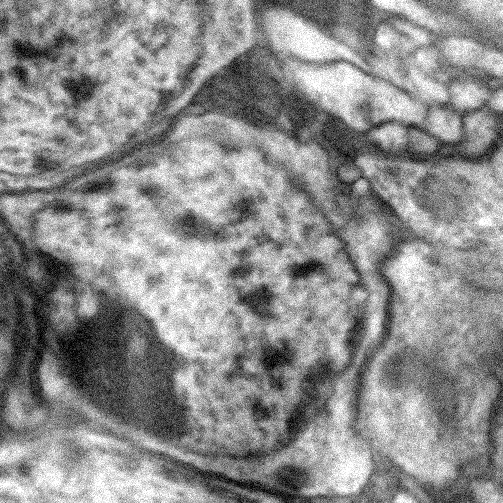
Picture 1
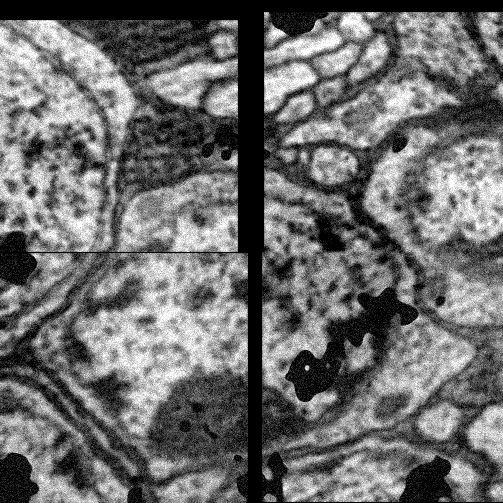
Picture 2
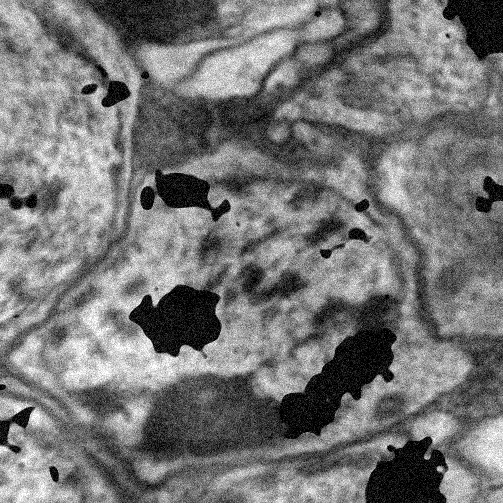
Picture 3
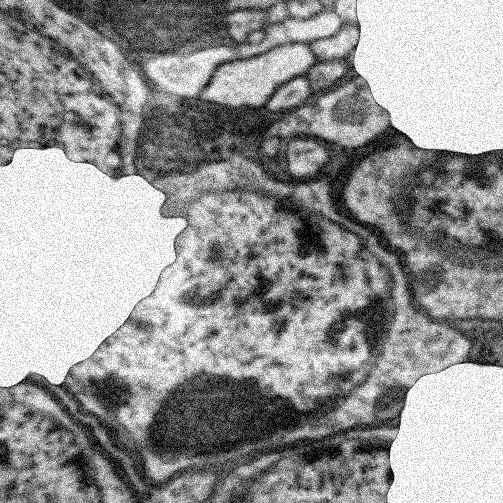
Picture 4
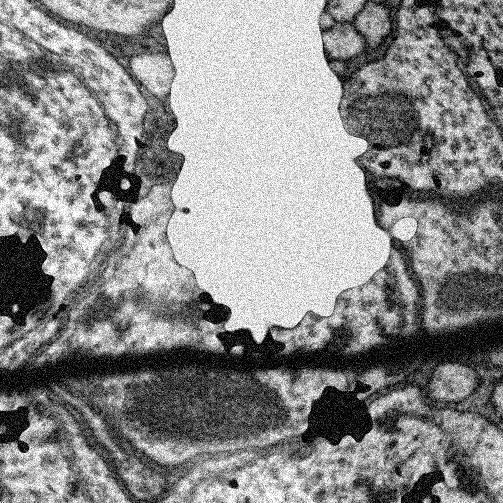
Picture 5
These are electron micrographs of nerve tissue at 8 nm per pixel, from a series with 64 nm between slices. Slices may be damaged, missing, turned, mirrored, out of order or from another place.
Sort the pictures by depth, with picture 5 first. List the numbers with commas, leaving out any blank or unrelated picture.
5, 1, 3, 4, 2

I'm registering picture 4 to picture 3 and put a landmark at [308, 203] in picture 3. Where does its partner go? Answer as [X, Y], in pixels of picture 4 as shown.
[284, 217]

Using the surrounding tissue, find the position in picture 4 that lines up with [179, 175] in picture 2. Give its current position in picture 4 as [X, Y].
[195, 166]

